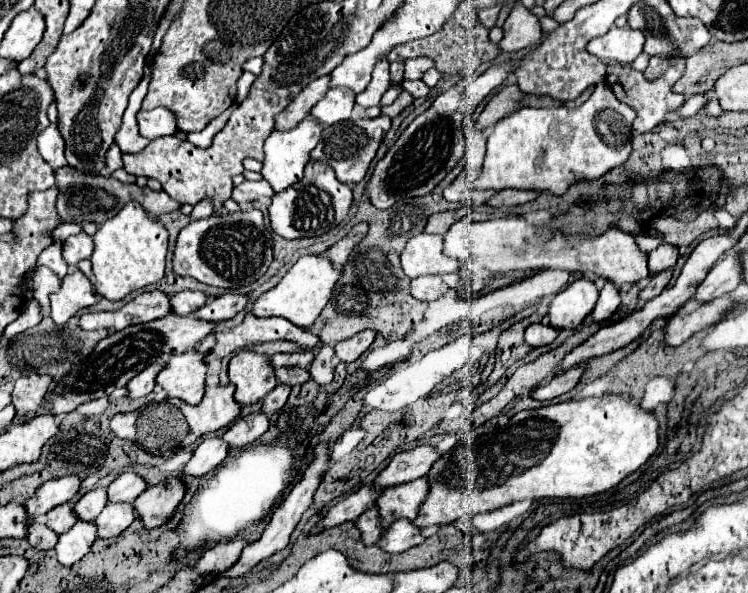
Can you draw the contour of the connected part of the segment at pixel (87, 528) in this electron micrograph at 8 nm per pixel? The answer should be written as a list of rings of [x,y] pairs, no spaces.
[[[78,520],[68,532],[60,534],[60,540],[58,540],[56,548],[54,548],[58,562],[62,566],[76,564],[78,560],[82,560],[90,552],[96,538],[98,536],[96,536],[94,524]]]

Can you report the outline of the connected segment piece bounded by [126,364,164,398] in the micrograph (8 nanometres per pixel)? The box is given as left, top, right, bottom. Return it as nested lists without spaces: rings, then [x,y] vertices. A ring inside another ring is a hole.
[[[150,364],[146,366],[140,374],[136,374],[128,384],[126,384],[126,390],[128,390],[128,398],[142,398],[146,394],[152,392],[154,388],[154,378],[158,374],[158,370],[162,368],[164,364]]]

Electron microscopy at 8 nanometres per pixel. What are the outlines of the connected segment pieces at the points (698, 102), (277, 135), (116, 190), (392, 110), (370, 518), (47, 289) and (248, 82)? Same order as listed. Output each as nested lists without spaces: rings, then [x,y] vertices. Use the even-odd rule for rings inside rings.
[[[690,96],[686,98],[686,104],[682,106],[682,110],[678,110],[678,116],[694,116],[698,110],[702,110],[706,104],[706,96]]]
[[[304,118],[296,128],[288,130],[288,132],[274,130],[268,136],[268,140],[264,142],[264,160],[262,160],[260,174],[274,188],[276,194],[286,190],[288,186],[296,184],[298,180],[302,180],[304,166],[310,160],[310,152],[318,144],[320,134],[322,134],[322,126],[316,120],[312,120],[312,118]]]
[[[70,166],[62,168],[56,172],[56,184],[60,188],[60,196],[56,202],[58,214],[64,222],[94,222],[94,224],[102,224],[106,222],[110,216],[116,216],[126,202],[134,200],[138,204],[142,204],[146,208],[146,212],[150,216],[160,216],[166,212],[174,212],[180,208],[180,204],[176,200],[172,200],[166,192],[152,192],[148,186],[146,188],[138,188],[136,184],[122,184],[116,178],[104,178],[104,176],[90,176],[90,174],[82,174],[82,172],[74,172]]]
[[[402,90],[400,94],[398,94],[398,98],[390,104],[390,106],[382,106],[382,114],[384,116],[390,116],[390,118],[394,118],[394,116],[398,116],[406,106],[410,106],[412,104],[412,96],[406,92],[406,90]]]
[[[376,508],[366,510],[366,512],[360,516],[360,520],[354,520],[354,524],[356,524],[358,530],[360,530],[360,540],[362,540],[362,544],[368,544],[368,546],[376,544],[376,542],[380,540],[382,532],[384,532],[384,530],[380,528],[378,510],[376,510]]]
[[[40,266],[34,276],[32,276],[32,296],[42,304],[42,310],[48,312],[50,308],[50,300],[48,300],[48,294],[56,292],[60,288],[60,280],[58,276],[46,268],[46,266]]]
[[[244,72],[244,74],[238,78],[238,84],[236,84],[236,88],[238,88],[236,102],[238,102],[238,104],[246,98],[246,94],[248,94],[248,90],[250,90],[250,86],[252,86],[254,80],[256,80],[256,76],[254,76],[252,72]]]

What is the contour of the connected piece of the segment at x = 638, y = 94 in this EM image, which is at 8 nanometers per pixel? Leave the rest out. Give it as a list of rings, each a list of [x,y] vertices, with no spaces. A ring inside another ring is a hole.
[[[608,66],[608,74],[606,74],[606,84],[614,90],[618,100],[622,100],[624,104],[628,104],[630,108],[636,110],[638,116],[634,120],[634,130],[638,130],[638,132],[652,130],[654,126],[662,124],[672,112],[676,112],[682,106],[684,96],[672,92],[674,80],[678,80],[676,66],[670,66],[662,76],[654,78],[654,80],[648,80],[642,72],[630,68],[630,66]],[[614,76],[616,76],[616,80],[614,80]]]

